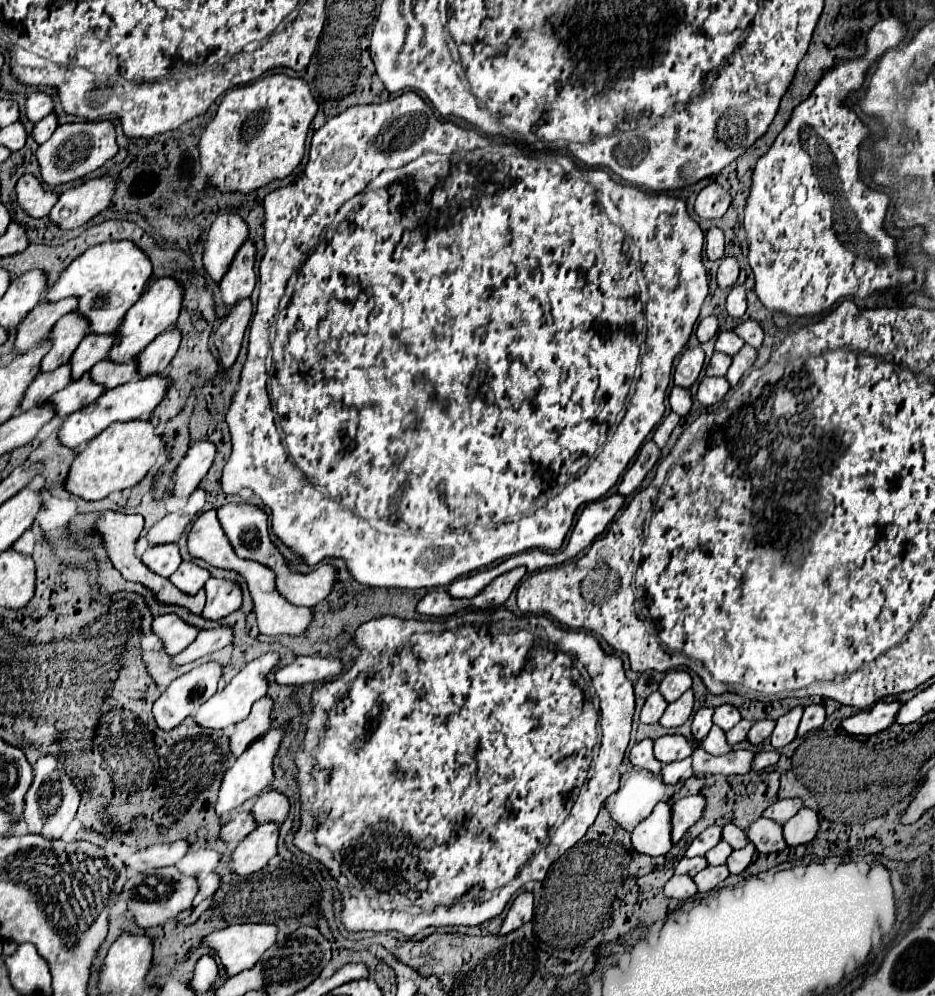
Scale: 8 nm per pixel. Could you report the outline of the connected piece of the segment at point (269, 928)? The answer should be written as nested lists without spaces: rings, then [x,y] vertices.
[[[234,924],[202,940],[202,944],[220,958],[228,976],[254,966],[274,942],[276,926],[272,924]]]

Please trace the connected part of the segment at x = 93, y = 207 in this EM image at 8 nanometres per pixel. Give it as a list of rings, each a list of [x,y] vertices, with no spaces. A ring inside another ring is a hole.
[[[96,178],[68,188],[58,198],[48,218],[60,230],[74,230],[98,216],[110,204],[114,188],[116,184],[110,178]]]

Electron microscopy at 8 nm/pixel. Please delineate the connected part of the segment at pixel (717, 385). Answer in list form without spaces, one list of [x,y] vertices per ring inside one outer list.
[[[704,376],[700,380],[696,398],[700,400],[700,404],[712,406],[712,404],[720,402],[726,396],[728,390],[730,390],[730,384],[728,384],[726,378],[708,378],[708,376]]]

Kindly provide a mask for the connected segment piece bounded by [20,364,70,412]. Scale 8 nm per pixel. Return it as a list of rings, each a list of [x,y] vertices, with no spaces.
[[[68,364],[56,368],[54,372],[48,372],[48,374],[38,374],[34,378],[34,382],[28,386],[22,402],[20,402],[20,410],[26,412],[30,408],[36,408],[36,406],[42,406],[56,390],[62,390],[64,386],[70,384],[70,378],[68,378]]]

